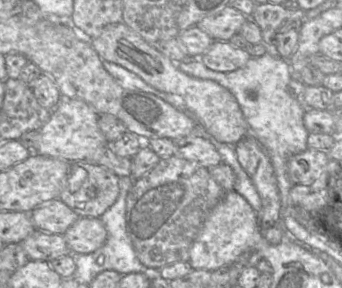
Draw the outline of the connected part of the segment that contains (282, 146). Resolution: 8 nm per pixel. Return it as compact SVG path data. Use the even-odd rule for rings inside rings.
M267 52L261 57L251 57L243 67L231 72L211 70L199 58L189 57L176 64L182 72L195 78L213 80L234 95L248 124L249 133L263 146L271 160L281 202L280 218L287 216L287 207L292 205L290 190L294 186L289 178L288 160L308 148L309 135L303 123L307 107L301 100L302 83L293 79L289 61ZM248 91L253 91L255 98L249 98Z

